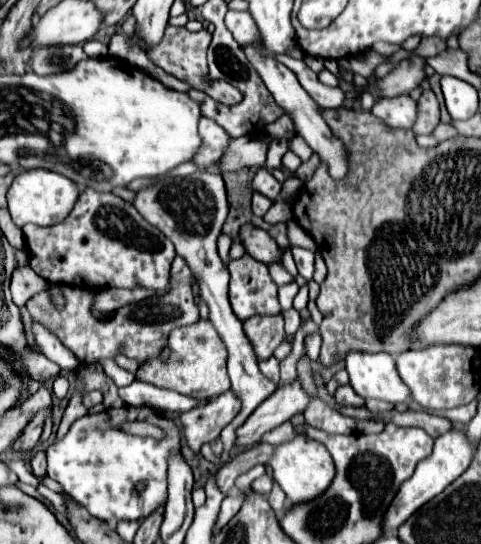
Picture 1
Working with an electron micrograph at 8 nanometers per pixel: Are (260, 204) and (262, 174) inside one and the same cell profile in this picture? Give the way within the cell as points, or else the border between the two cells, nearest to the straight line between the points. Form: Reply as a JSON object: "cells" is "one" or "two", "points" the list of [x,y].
{"cells":"two","points":[[254,192],[259,192],[260,194],[263,194],[264,196],[266,196],[266,198],[269,198],[273,202]]}

